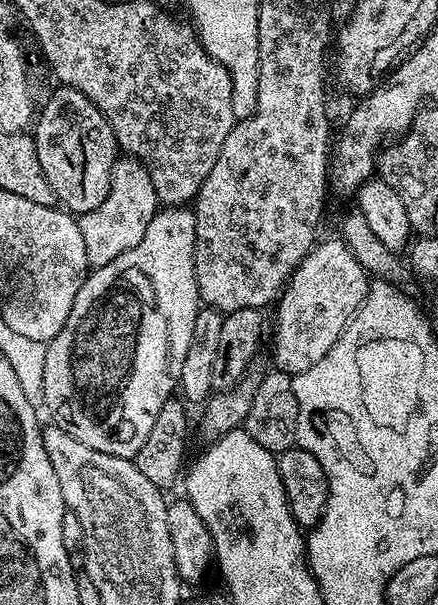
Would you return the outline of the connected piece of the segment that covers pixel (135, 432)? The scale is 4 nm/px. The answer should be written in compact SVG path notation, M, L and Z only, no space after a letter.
M188 206L165 207L158 210L151 225L147 225L147 233L143 233L143 241L139 241L135 249L127 249L127 253L119 253L115 261L107 261L107 265L93 267L90 270L79 289L79 294L75 297L75 305L71 305L71 317L67 317L67 325L63 325L63 329L59 329L59 333L46 346L47 362L46 368L43 369L43 389L45 407L53 414L52 422L60 425L67 433L71 433L71 437L83 441L83 445L91 445L91 449L99 449L99 453L124 459L133 459L137 456L143 441L147 441L147 433L151 433L151 425L155 425L155 417L159 417L159 409L163 409L163 401L174 398L178 390L183 373L183 361L187 358L187 345L191 345L191 333L195 333L195 317L198 310L199 296L195 277L195 217Z

